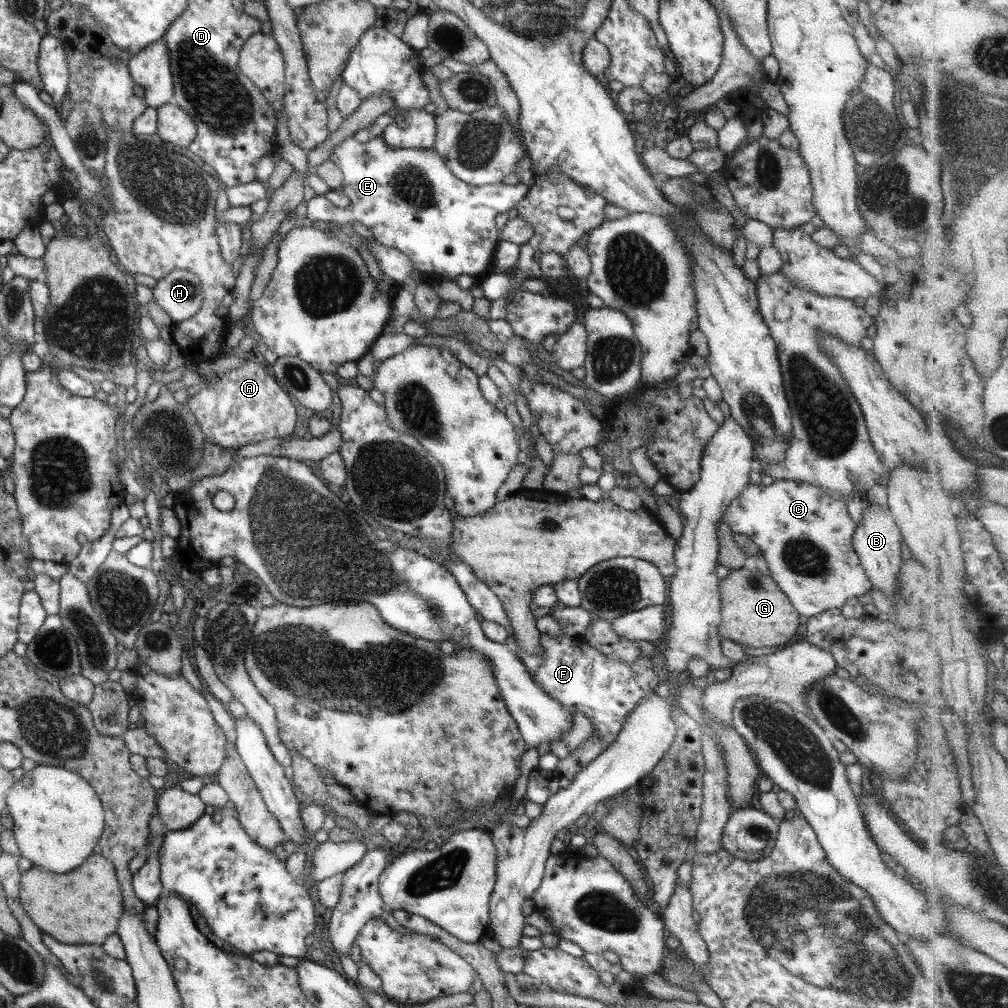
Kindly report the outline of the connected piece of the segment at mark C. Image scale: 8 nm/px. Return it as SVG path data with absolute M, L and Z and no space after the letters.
M774 480L769 485L762 485L761 483L747 484L743 487L741 494L737 498L734 498L727 506L725 514L722 516L721 522L725 522L729 525L729 528L734 533L744 534L748 536L759 549L760 554L762 554L765 562L767 564L768 575L771 576L772 580L775 580L775 584L779 586L779 590L789 598L791 606L798 613L798 615L805 617L812 617L823 611L830 609L841 609L843 604L847 603L847 599L855 599L871 590L872 586L867 579L864 568L860 565L858 556L852 547L852 534L855 530L855 522L849 516L844 502L840 500L833 500L830 496L827 496L823 491L820 490L818 486L813 486L808 482L801 482L793 480Z

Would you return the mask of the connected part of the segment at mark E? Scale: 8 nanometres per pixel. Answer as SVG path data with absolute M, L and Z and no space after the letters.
M351 137L341 141L333 151L329 162L342 173L342 190L350 200L347 214L343 210L335 210L333 214L319 214L321 202L307 201L306 216L311 223L324 225L334 223L345 225L347 222L363 224L378 244L385 248L395 248L411 259L411 266L418 272L439 274L445 281L450 281L459 274L475 276L488 272L489 264L498 244L498 230L495 228L496 214L507 212L523 198L529 187L523 184L507 186L505 184L487 184L471 186L458 180L443 164L433 149L417 147L389 149L383 143L383 137L375 137L367 143L355 142Z

